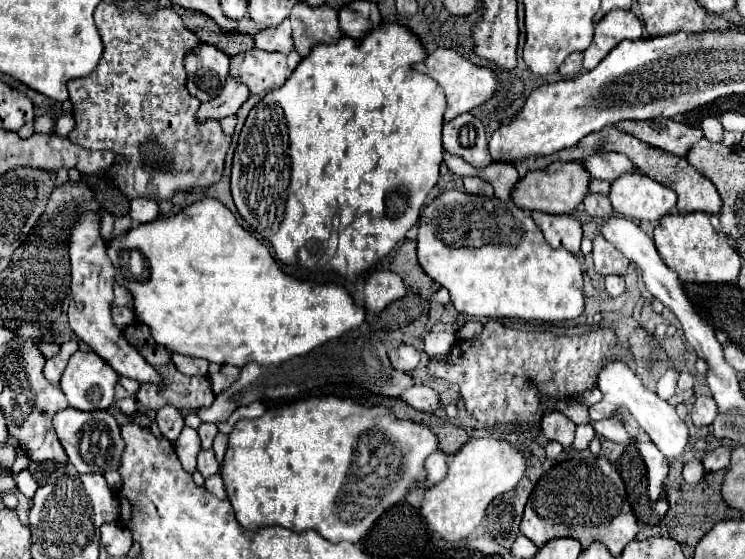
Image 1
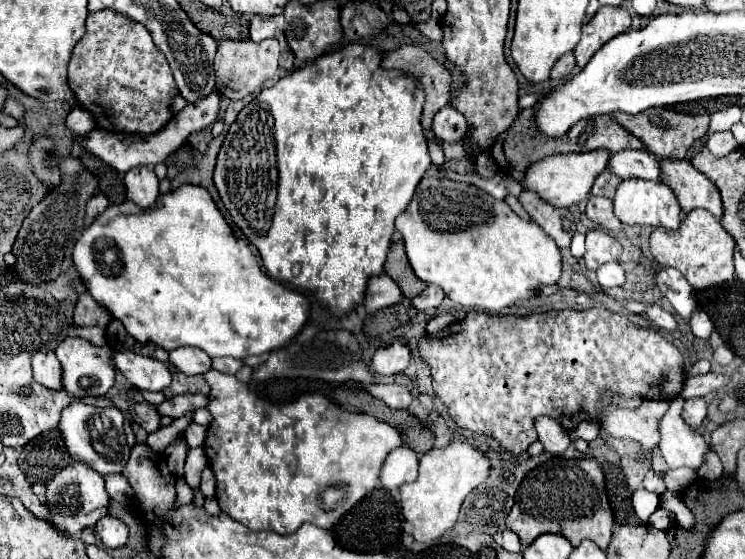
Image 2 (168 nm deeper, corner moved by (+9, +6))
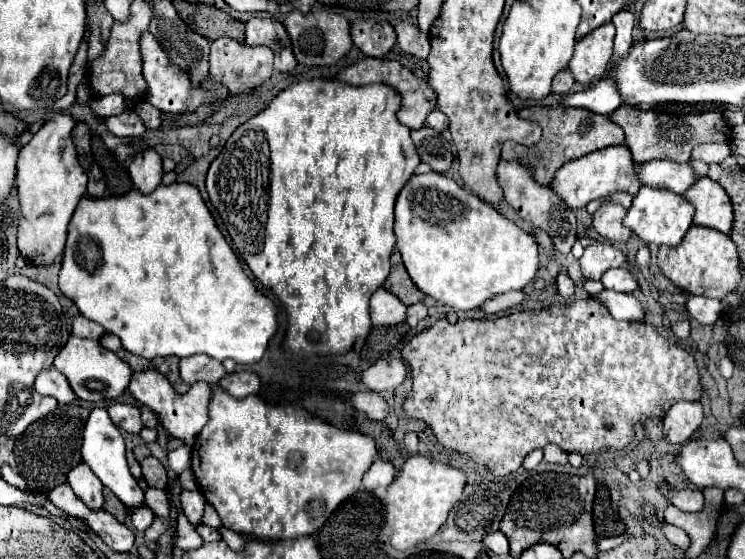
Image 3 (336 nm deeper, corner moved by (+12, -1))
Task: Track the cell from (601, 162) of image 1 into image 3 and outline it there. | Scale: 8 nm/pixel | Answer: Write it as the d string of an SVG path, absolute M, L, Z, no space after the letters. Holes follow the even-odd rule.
M650 160L644 164L636 164L636 176L642 186L664 188L676 194L688 190L688 186L698 178L698 174L688 168L688 164L676 164L668 160Z

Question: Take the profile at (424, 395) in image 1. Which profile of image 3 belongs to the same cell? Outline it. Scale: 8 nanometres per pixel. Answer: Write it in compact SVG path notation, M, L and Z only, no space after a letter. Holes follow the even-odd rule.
M364 390L364 392L356 392L352 396L352 404L356 410L368 414L368 418L372 420L384 420L390 412L390 406L386 402L384 396L372 392L372 390Z

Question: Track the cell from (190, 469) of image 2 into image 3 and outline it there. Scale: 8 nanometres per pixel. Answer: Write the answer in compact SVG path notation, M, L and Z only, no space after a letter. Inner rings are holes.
M182 490L180 504L182 504L182 512L190 520L190 524L198 524L202 518L202 512L204 512L204 504L206 504L206 498L202 496L202 492Z

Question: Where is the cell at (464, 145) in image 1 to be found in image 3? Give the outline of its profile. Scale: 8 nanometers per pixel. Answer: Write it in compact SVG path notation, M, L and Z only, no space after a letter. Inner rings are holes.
M434 110L434 112L430 112L430 114L428 114L426 124L428 124L430 128L434 128L436 132L444 132L444 130L448 128L448 118L444 116L444 112Z

